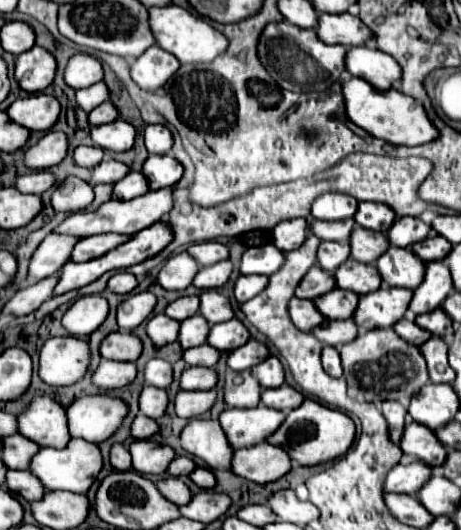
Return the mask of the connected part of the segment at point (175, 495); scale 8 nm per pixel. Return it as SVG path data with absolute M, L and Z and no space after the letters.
M162 478L162 480L158 480L156 482L156 488L162 492L162 496L166 498L166 500L170 500L172 504L176 504L176 506L182 506L182 504L188 504L190 502L190 490L188 490L188 486L182 482L182 480L178 480L178 478Z

